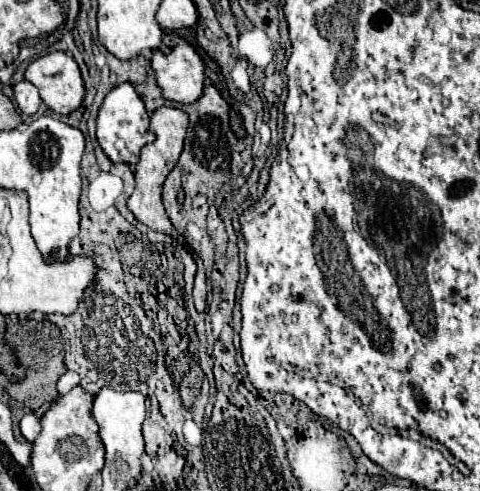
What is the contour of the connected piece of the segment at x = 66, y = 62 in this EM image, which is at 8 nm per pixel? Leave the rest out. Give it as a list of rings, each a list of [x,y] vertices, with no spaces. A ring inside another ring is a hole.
[[[50,52],[26,68],[26,80],[40,90],[44,104],[58,112],[74,112],[84,98],[84,82],[78,64],[64,52]]]

